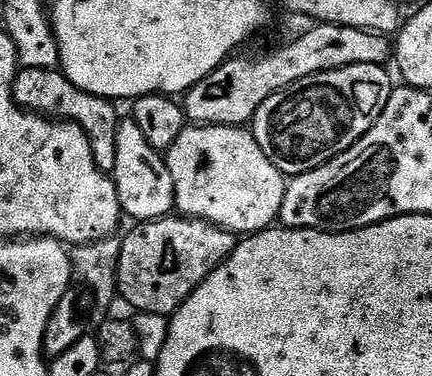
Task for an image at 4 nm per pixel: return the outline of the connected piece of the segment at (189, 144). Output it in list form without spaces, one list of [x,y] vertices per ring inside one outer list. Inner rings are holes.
[[[190,124],[164,154],[175,179],[178,214],[209,221],[229,233],[262,233],[280,218],[287,178],[267,159],[248,128]]]

